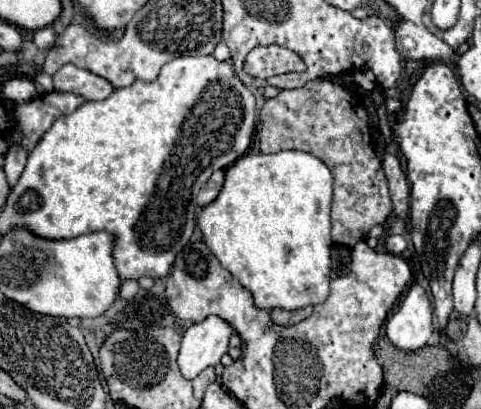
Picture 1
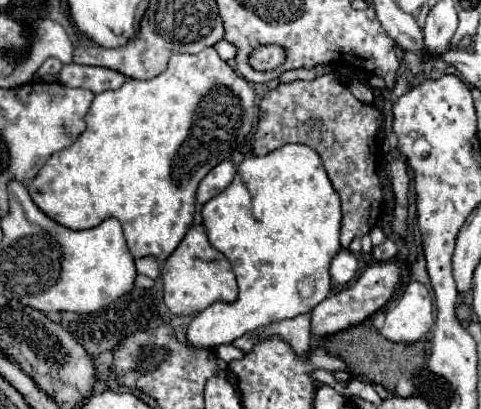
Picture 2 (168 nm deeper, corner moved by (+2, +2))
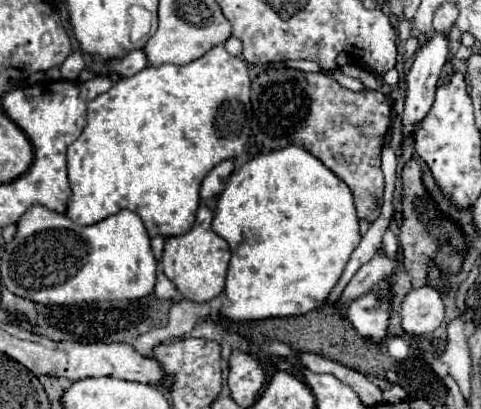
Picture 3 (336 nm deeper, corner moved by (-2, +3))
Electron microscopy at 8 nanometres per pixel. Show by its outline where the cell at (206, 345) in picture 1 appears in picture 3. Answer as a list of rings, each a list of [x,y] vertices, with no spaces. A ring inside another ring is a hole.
[[[298,146],[256,156],[236,170],[218,196],[212,230],[228,242],[232,252],[226,276],[230,304],[220,310],[232,322],[300,316],[314,310],[336,286],[352,250],[360,244],[356,208],[348,186],[316,156]]]

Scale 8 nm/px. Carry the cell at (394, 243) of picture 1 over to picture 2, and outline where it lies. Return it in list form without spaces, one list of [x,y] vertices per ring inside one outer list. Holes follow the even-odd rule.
[[[386,239],[382,245],[374,247],[372,249],[372,257],[376,261],[390,261],[390,259],[394,259],[396,257],[396,245],[394,245],[394,241]]]

